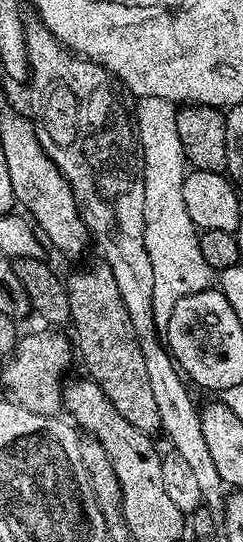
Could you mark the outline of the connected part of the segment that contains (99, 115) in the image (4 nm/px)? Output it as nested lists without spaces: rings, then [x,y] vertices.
[[[33,16],[26,21],[25,43],[29,57],[27,114],[37,133],[38,142],[44,148],[47,157],[58,166],[59,172],[66,178],[92,241],[101,249],[100,257],[111,268],[111,276],[115,276],[115,284],[119,284],[123,304],[127,304],[127,316],[131,316],[131,324],[135,324],[143,360],[147,364],[147,380],[151,380],[151,393],[155,396],[155,404],[159,407],[161,430],[173,445],[170,446],[172,453],[183,456],[183,460],[187,460],[187,464],[192,468],[201,493],[201,501],[210,510],[211,516],[218,520],[224,519],[227,487],[211,460],[207,440],[203,440],[200,409],[196,405],[193,407],[193,398],[189,395],[190,387],[179,373],[164,341],[159,340],[159,327],[153,319],[154,275],[151,272],[151,256],[147,256],[145,221],[143,220],[145,177],[134,115],[130,107],[128,110],[124,100],[121,99],[122,91],[119,89],[117,79],[104,66],[81,58],[72,50],[68,50],[59,39],[51,36],[51,32],[43,25],[40,18]]]

